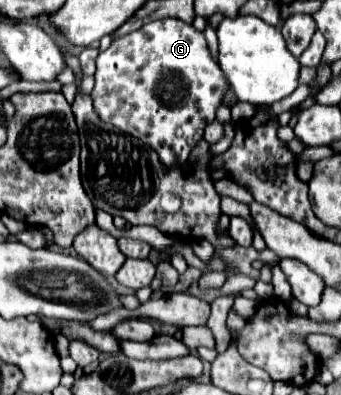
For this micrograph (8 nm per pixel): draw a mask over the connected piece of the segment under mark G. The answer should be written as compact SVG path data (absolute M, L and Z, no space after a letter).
M162 18L116 38L108 50L100 52L96 60L96 86L92 90L92 98L94 108L104 122L142 138L142 142L150 144L158 152L166 166L172 166L176 162L186 162L194 144L202 140L206 124L216 118L216 108L220 106L226 88L226 76L212 60L204 34L182 20Z

